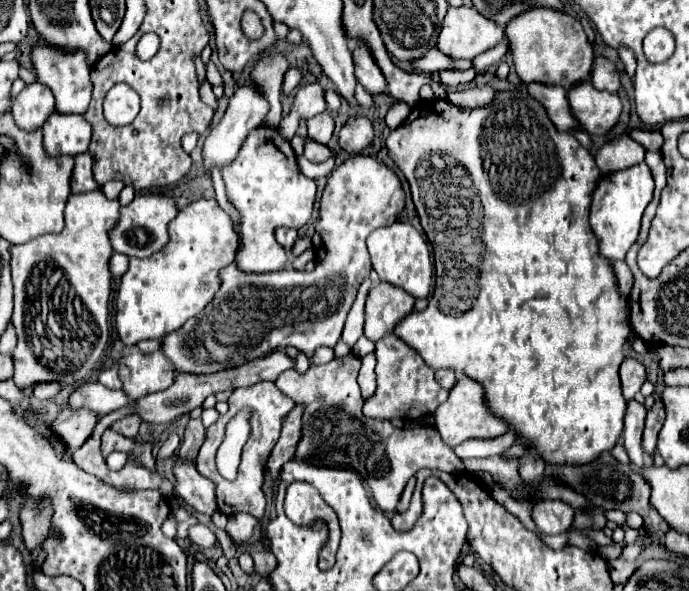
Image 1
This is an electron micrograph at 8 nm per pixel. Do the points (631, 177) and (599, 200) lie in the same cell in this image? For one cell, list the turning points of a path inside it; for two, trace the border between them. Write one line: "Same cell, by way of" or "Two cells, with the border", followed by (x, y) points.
Same cell, by way of (634, 190), (605, 185)

